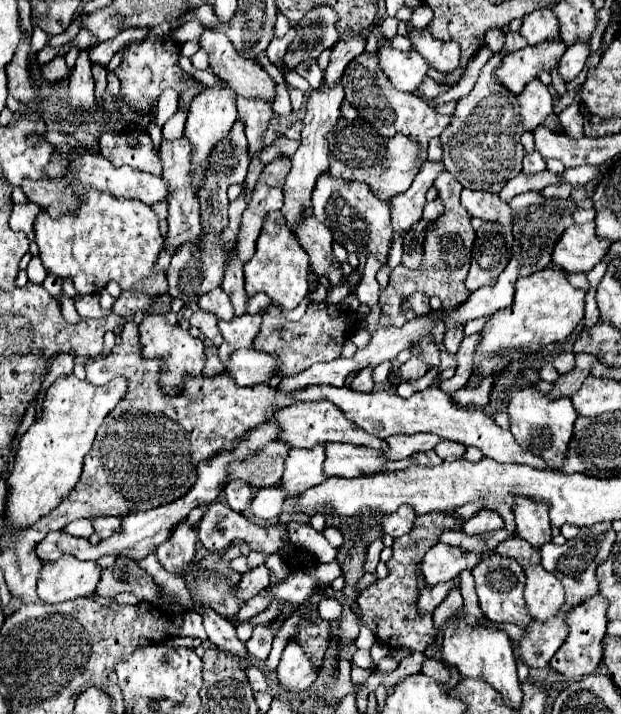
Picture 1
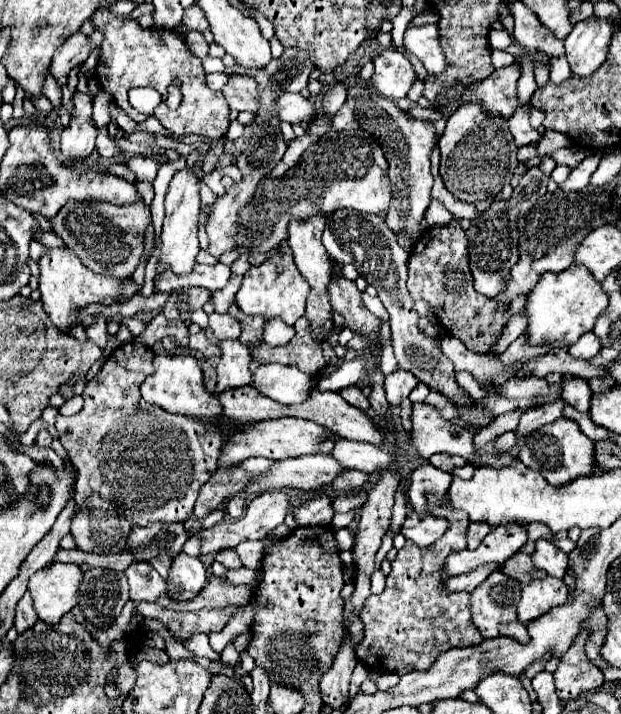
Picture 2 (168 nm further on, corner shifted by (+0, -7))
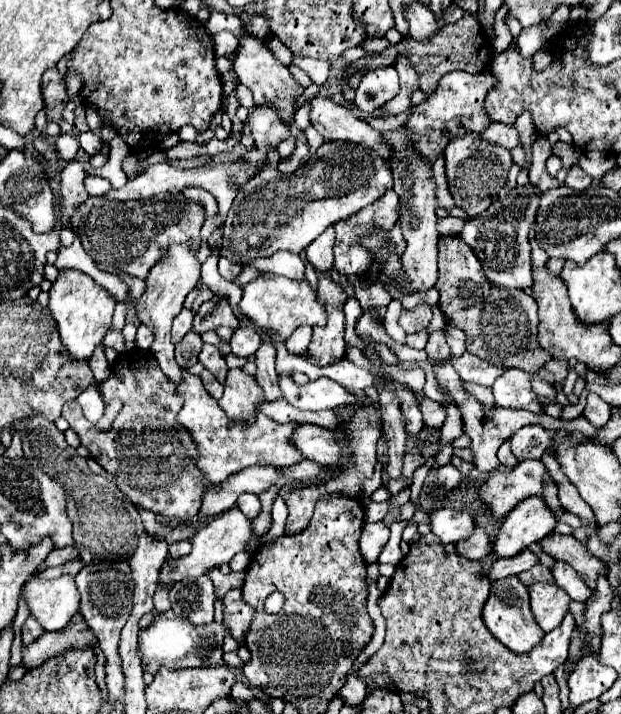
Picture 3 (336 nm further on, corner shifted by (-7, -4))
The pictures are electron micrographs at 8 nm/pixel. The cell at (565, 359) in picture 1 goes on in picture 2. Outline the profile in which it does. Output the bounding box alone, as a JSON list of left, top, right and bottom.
[562,379,592,413]

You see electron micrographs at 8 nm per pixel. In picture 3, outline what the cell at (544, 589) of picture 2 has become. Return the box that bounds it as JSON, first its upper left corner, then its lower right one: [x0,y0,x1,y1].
[529,584,571,632]

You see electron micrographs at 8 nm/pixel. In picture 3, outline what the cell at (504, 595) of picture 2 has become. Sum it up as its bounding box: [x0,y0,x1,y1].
[483,576,545,654]

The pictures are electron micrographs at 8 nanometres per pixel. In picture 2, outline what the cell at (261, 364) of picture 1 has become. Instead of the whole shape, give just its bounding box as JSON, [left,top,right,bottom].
[252,363,316,405]

